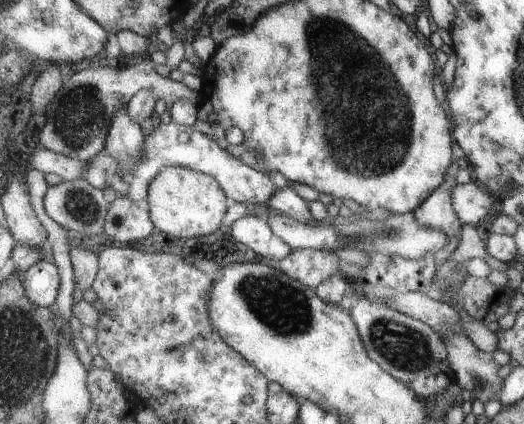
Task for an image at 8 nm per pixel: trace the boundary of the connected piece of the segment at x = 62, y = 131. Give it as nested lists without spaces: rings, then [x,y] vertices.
[[[149,57],[137,61],[125,61],[115,68],[87,68],[76,72],[65,82],[55,96],[46,114],[46,124],[40,133],[40,143],[45,149],[70,157],[89,161],[106,149],[106,141],[116,113],[129,103],[142,89],[153,89],[159,99],[171,104],[177,99],[191,100],[200,109],[201,91],[197,94],[181,82],[163,78],[155,62]]]

